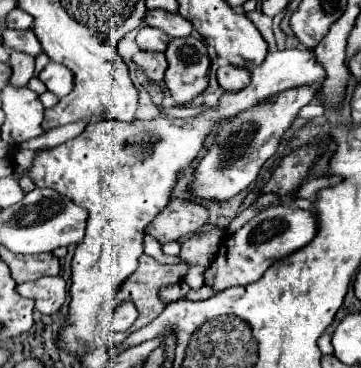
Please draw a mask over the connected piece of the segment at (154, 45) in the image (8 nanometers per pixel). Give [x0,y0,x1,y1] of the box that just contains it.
[136,26,170,52]

